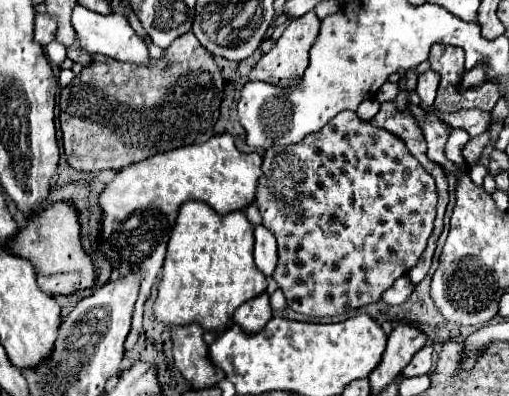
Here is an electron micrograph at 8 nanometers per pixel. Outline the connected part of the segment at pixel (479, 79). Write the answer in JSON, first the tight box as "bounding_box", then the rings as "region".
{"bounding_box":[462,66,486,88],"region":[[[476,66],[476,68],[472,68],[470,72],[466,72],[464,74],[464,78],[462,78],[462,88],[470,88],[470,86],[478,86],[478,84],[482,84],[486,80],[486,74],[484,74],[484,66]]]}

